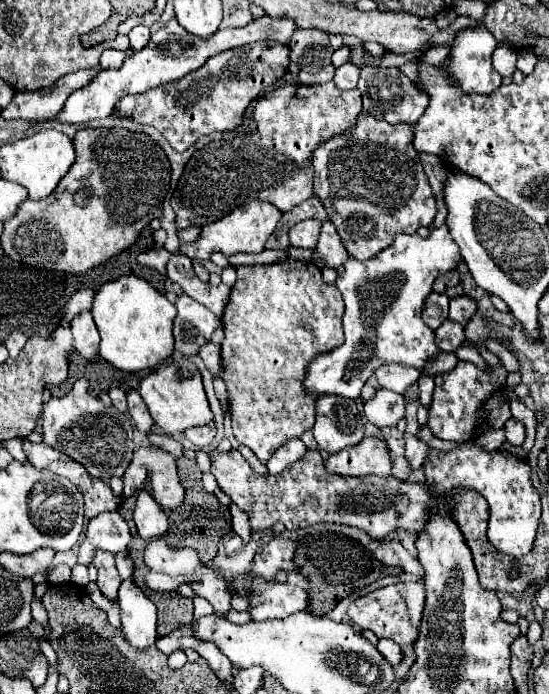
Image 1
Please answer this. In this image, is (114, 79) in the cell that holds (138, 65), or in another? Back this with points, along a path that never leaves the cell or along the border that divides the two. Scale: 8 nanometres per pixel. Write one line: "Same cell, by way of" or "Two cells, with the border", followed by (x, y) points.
Same cell, by way of (126, 76)

